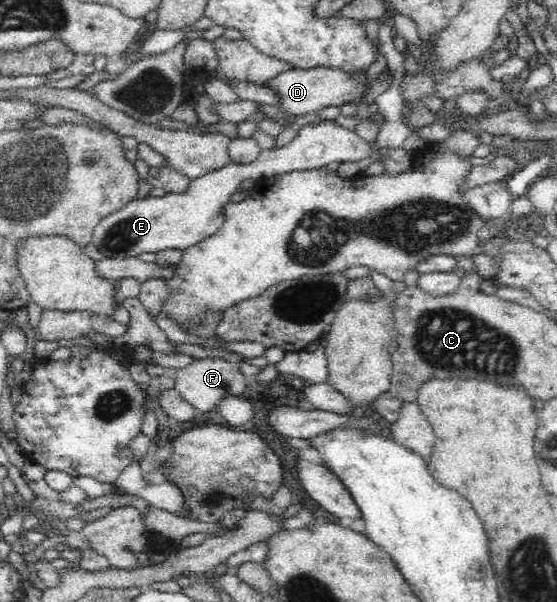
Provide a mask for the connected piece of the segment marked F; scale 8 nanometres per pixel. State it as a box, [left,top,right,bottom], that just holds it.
[172,356,249,412]

